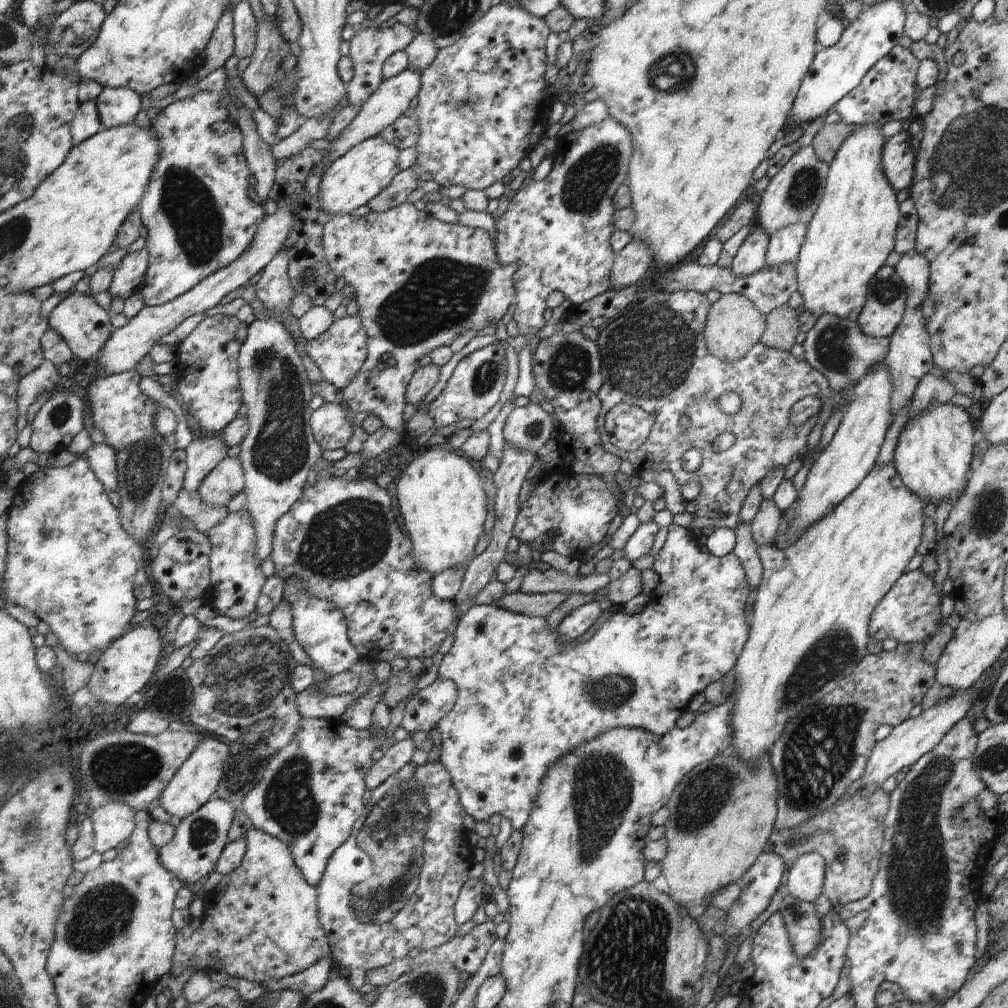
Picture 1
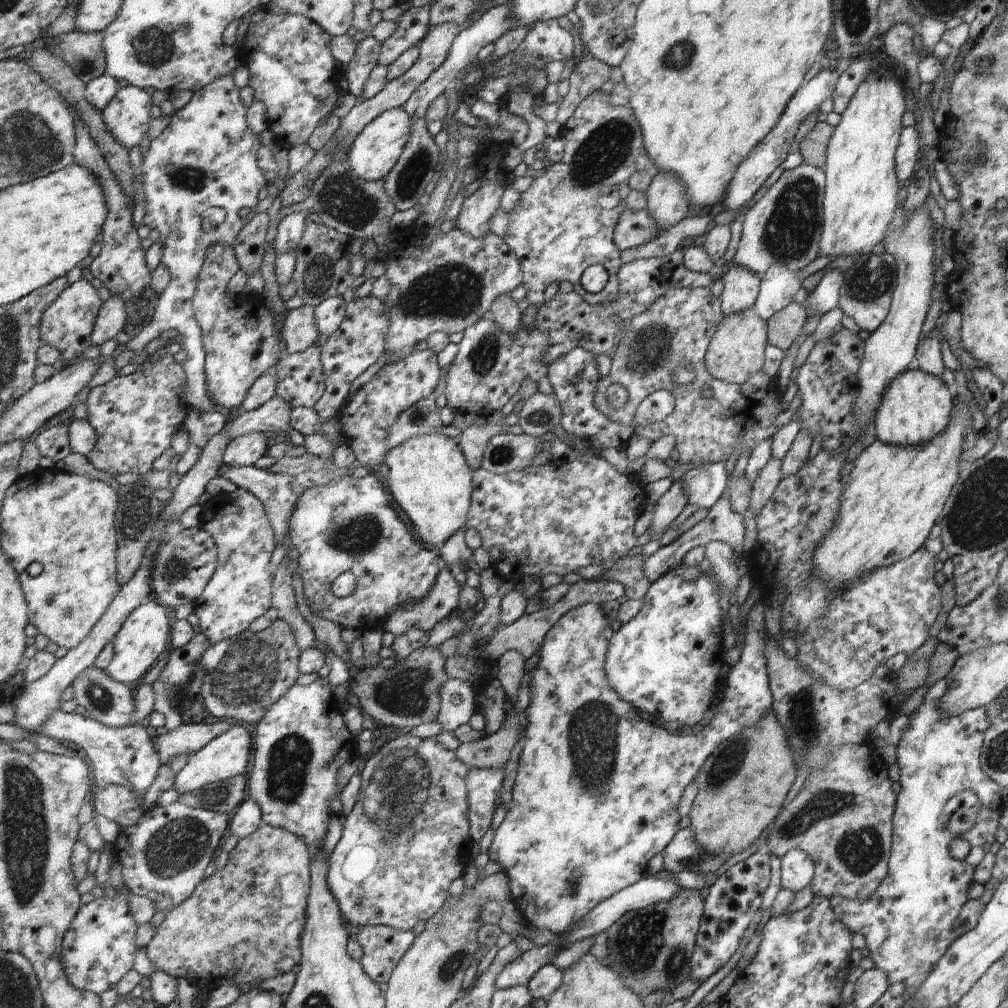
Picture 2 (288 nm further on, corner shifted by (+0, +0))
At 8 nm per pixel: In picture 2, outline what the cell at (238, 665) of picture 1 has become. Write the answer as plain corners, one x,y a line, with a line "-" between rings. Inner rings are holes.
275,620
263,632
247,630
237,638
213,644
203,656
201,666
207,670
203,684
203,708
217,720
257,728
273,704
277,704
301,678
301,654
295,628
285,620

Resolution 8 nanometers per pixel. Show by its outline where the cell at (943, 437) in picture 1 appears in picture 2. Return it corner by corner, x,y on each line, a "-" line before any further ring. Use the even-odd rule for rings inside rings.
905,370
901,372
901,376
895,376
891,380
889,388
881,396
881,404
873,418
875,436
877,440
891,446
921,446
933,440
933,436
945,432
951,408
953,398
939,378
923,370

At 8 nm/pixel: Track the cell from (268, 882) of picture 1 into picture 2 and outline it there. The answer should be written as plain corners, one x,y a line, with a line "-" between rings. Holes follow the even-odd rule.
263,824
257,832
253,832
253,836
245,838
245,840
239,840
237,848
229,852
229,860
227,860
227,866
221,868
219,872
215,872
213,876
209,876
207,880
203,880
199,886
197,886
197,892
181,906
173,908
171,912
167,912
163,924
157,928
157,936
151,940
151,944
147,946
147,956
153,964
153,970
157,972
167,972
175,978
187,978
191,980
191,984
195,984
199,990
205,990
205,992
215,992
217,988
221,988
223,984
253,984
253,982
267,982
267,980
273,980
277,976
283,976
283,974
289,974
297,964
303,962
303,936
305,936
305,926
309,922
309,894
313,890
313,854
309,850
309,846
305,844
305,840
285,828
275,828
275,826
267,826

